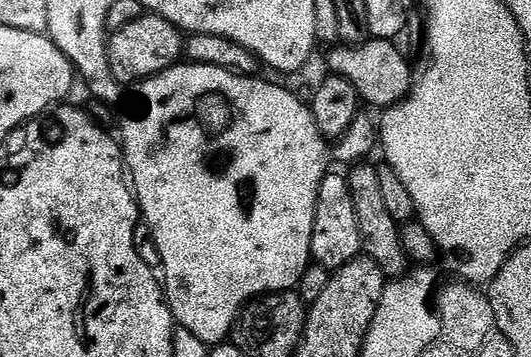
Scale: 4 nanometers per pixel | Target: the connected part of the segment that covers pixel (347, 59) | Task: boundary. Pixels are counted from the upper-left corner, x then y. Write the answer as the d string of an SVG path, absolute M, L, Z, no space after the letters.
M372 39L363 45L340 44L332 48L327 57L327 65L332 74L343 77L359 92L360 102L376 105L379 111L386 111L392 105L407 98L413 84L413 65L403 58L394 40L380 41Z

